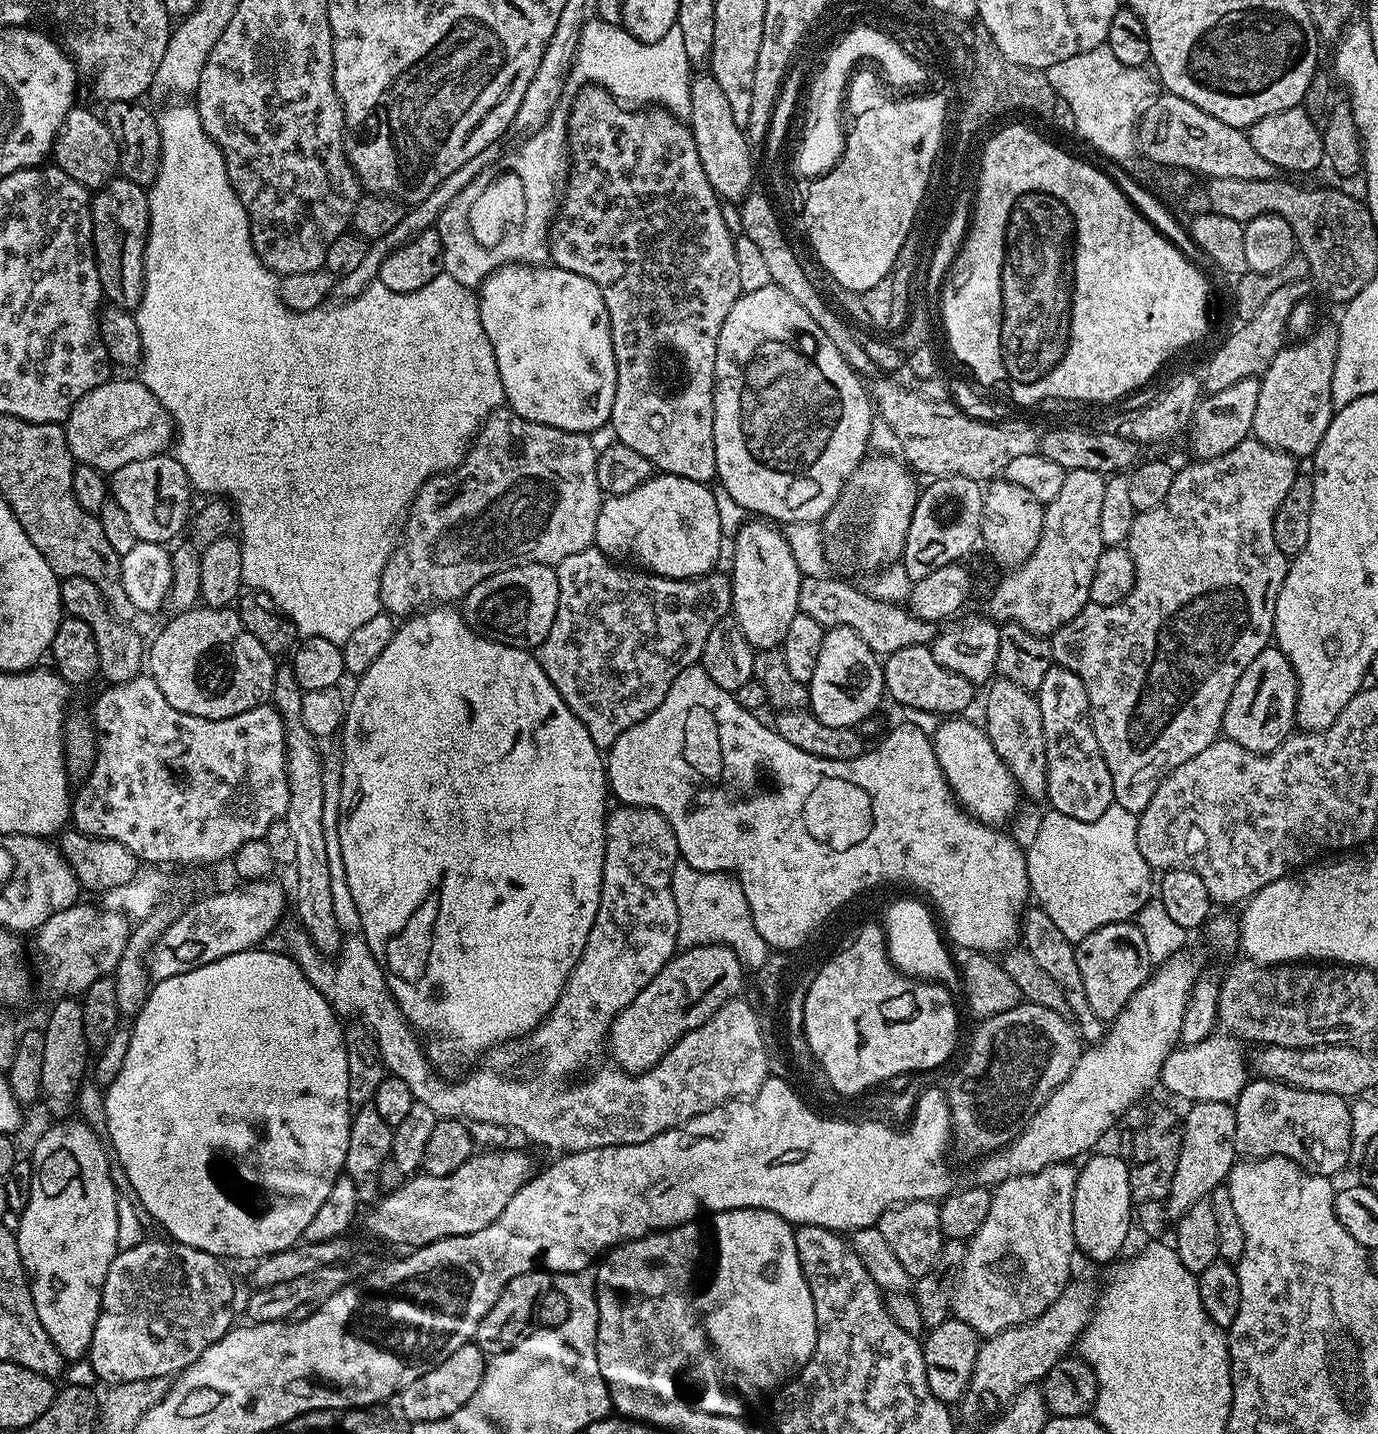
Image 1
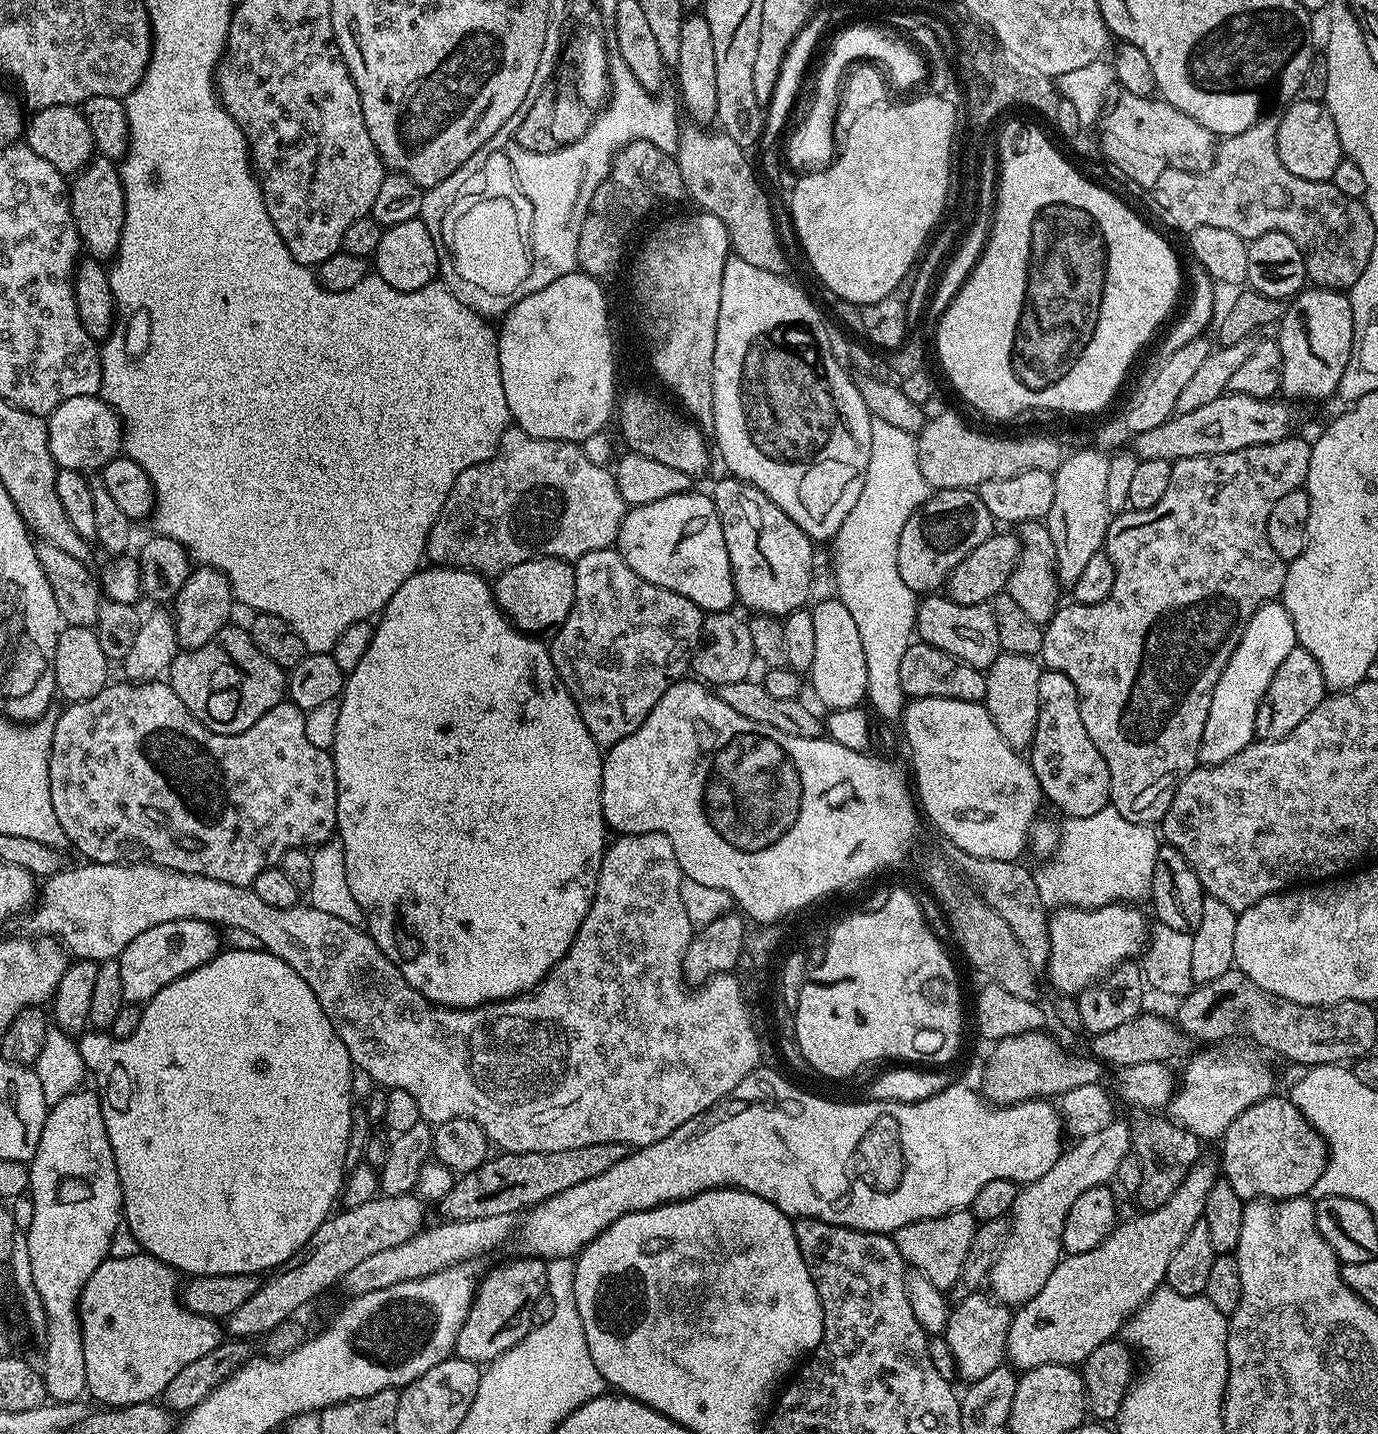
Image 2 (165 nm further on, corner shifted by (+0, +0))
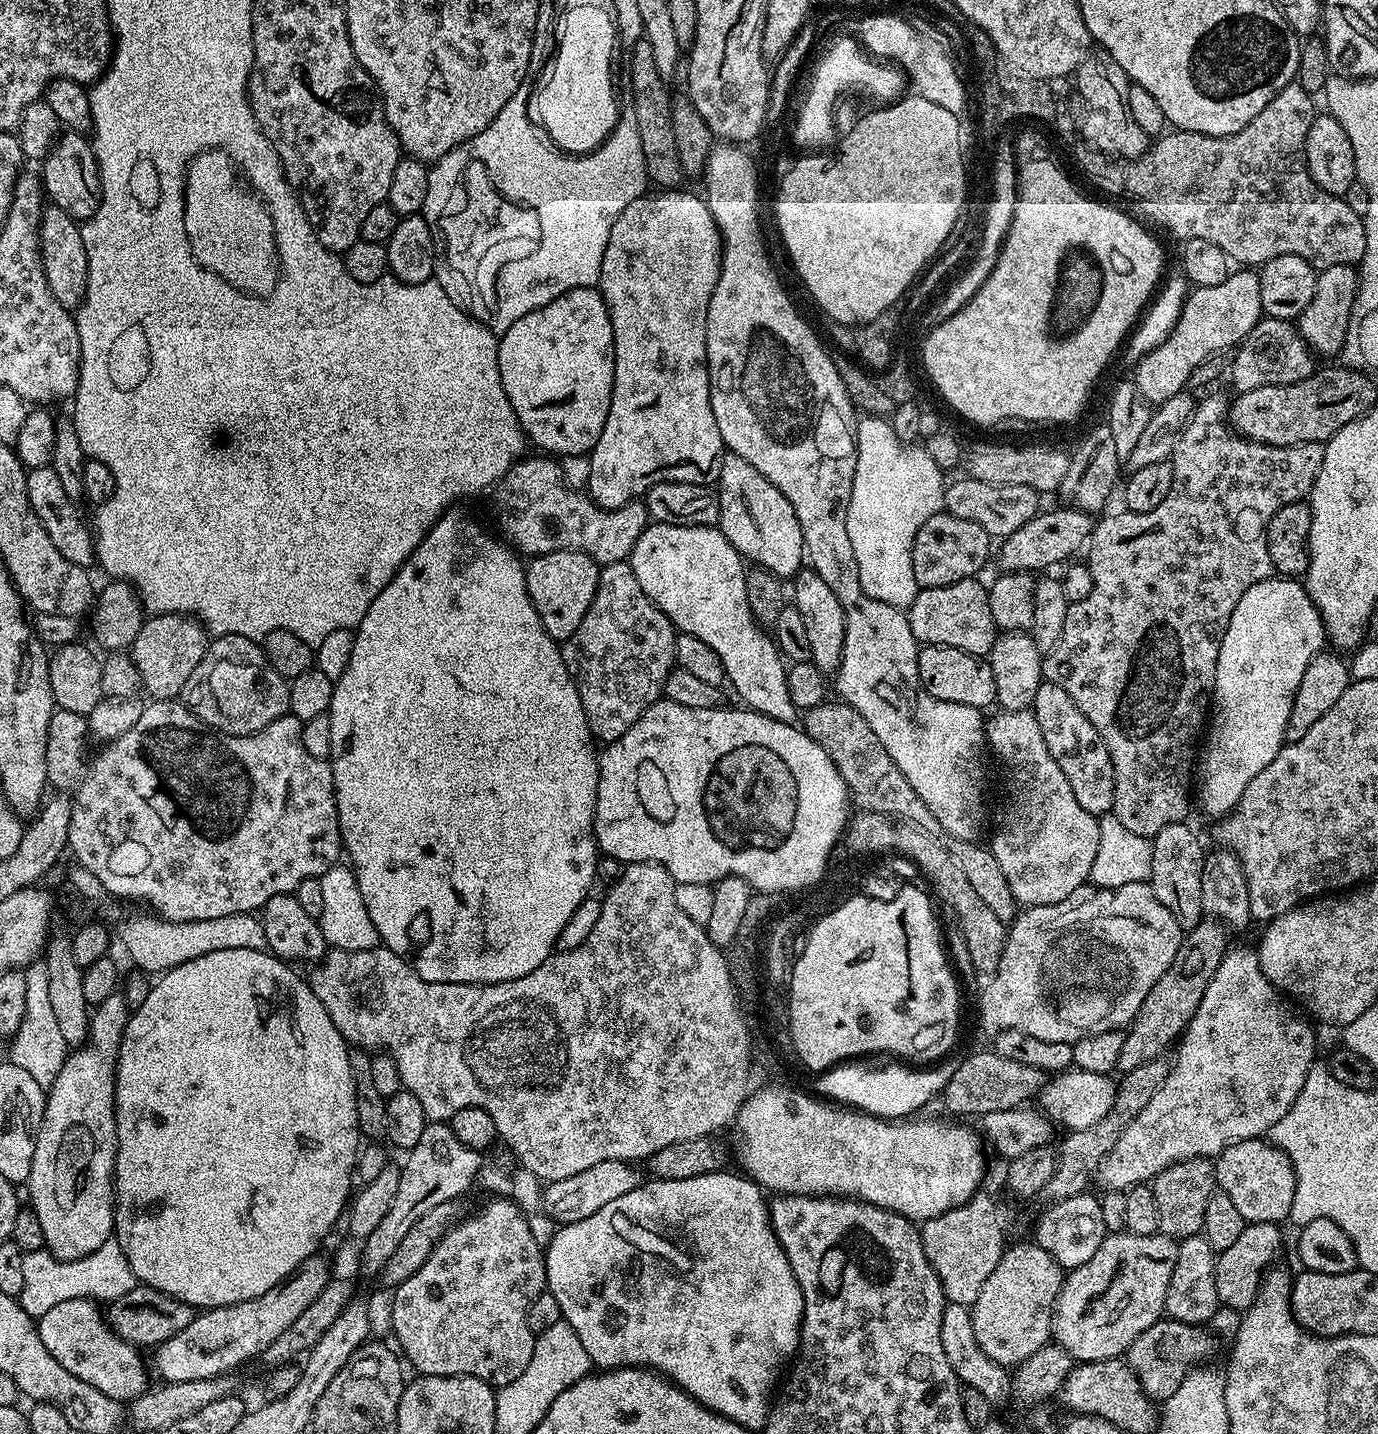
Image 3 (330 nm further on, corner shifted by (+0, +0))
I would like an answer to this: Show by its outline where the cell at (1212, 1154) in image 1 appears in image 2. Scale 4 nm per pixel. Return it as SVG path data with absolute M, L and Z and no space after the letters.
M1198 1162L1189 1170L1183 1183L1162 1206L1152 1212L1141 1211L1132 1220L1117 1223L1111 1234L1094 1250L1074 1252L1065 1255L1054 1266L1054 1274L1050 1274L1046 1286L1030 1298L1030 1302L1019 1305L1012 1312L1012 1322L1008 1327L1008 1350L1006 1360L1013 1369L1027 1370L1046 1366L1047 1364L1083 1365L1085 1358L1098 1346L1113 1339L1123 1329L1125 1321L1144 1303L1155 1288L1165 1283L1164 1275L1170 1266L1170 1258L1174 1258L1174 1250L1186 1242L1186 1234L1194 1230L1199 1220L1204 1218L1206 1194L1210 1194L1210 1186L1218 1178L1218 1168L1212 1164Z

